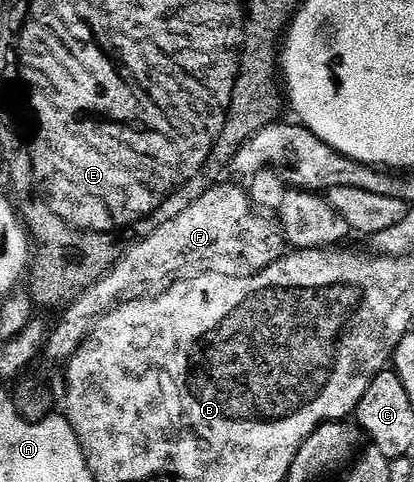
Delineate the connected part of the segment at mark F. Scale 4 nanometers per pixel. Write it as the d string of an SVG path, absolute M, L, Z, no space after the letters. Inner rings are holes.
M222 185L211 186L206 194L200 196L194 203L188 204L188 208L184 208L184 212L180 212L180 216L168 220L168 224L161 224L160 228L156 228L156 232L152 232L152 236L148 236L132 248L128 248L128 252L124 252L124 256L120 256L118 263L99 282L92 284L75 302L67 306L61 313L62 319L49 331L44 347L45 357L48 356L59 364L69 362L70 357L80 348L80 344L84 344L84 340L92 332L92 328L108 311L122 302L147 297L155 288L165 287L179 276L185 275L195 268L205 268L210 272L247 278L258 274L272 263L280 261L287 253L288 243L279 223L273 217L259 212L254 203L250 201L249 193L243 187L241 190L238 186Z

